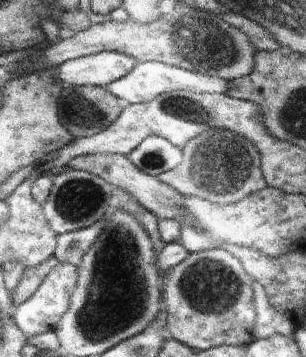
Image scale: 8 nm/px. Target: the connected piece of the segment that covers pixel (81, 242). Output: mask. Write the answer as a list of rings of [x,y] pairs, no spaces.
[[[105,214],[101,220],[88,228],[57,236],[57,250],[54,256],[60,264],[69,262],[77,268],[80,266],[83,256],[87,254],[87,248],[98,240],[102,228],[106,226],[104,218],[107,215]]]

